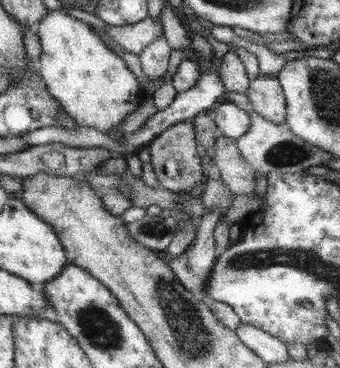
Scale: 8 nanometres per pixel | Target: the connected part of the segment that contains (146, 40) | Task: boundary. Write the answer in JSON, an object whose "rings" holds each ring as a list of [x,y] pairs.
{"rings":[[[149,16],[136,24],[124,26],[108,25],[108,29],[105,30],[106,36],[116,46],[120,46],[122,50],[136,55],[142,53],[144,48],[150,45],[158,35],[162,35],[162,32],[162,20],[158,18],[158,22],[156,22]]]}

